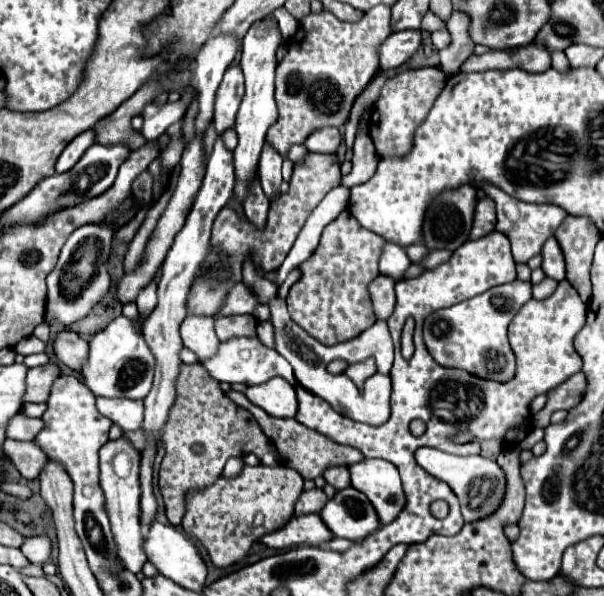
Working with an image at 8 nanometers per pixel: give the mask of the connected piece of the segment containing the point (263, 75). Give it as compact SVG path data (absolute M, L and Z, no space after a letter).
M268 17L264 21L256 21L250 31L246 33L242 41L242 71L246 77L246 95L242 99L242 105L236 115L236 133L238 133L238 147L234 149L234 165L236 165L236 187L234 187L234 199L244 201L248 193L248 185L252 177L256 175L256 165L260 159L260 151L264 145L264 137L268 127L276 121L276 101L274 101L274 69L276 69L276 49L282 43L282 35L276 29L276 19Z

